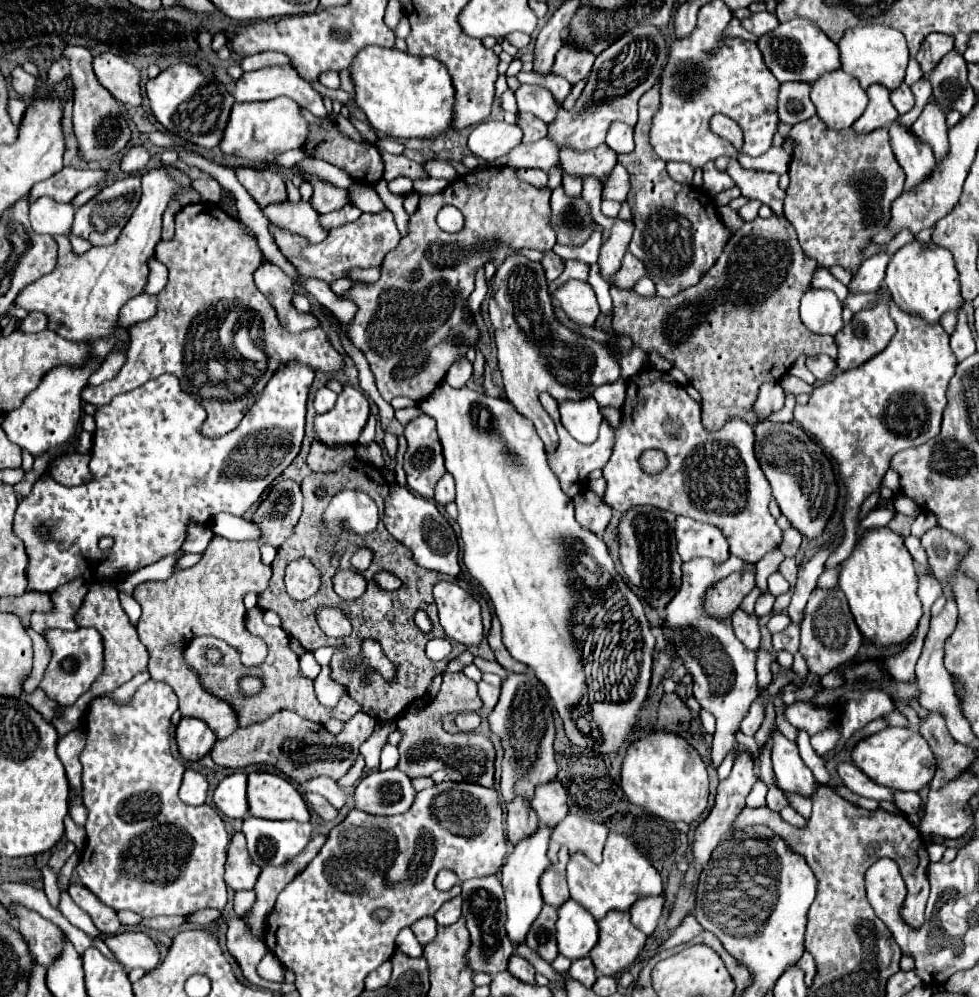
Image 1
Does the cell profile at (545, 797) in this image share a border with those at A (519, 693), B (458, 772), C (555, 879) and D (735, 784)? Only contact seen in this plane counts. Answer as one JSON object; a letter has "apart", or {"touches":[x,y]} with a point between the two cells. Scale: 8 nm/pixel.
{"A":{"touches":[539,784]},"B":"apart","C":"apart","D":"apart"}

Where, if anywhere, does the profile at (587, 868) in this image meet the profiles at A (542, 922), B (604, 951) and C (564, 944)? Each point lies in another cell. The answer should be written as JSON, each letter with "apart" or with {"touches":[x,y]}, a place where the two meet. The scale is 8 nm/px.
{"A":"apart","B":{"touches":[612,910]},"C":{"touches":[584,908]}}

